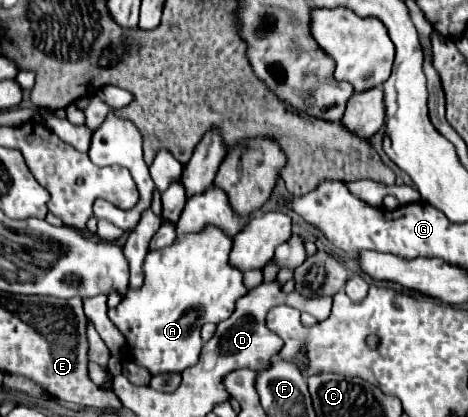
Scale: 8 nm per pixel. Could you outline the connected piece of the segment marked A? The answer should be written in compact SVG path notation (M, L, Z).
M205 226L195 234L181 234L171 246L167 246L167 250L151 250L147 254L145 284L141 286L141 290L129 290L129 294L117 304L117 308L109 308L111 322L127 338L129 354L151 374L183 372L187 366L193 366L203 346L199 336L201 326L205 322L217 324L221 320L227 320L235 310L235 302L249 292L243 284L243 272L229 264L231 246L233 238L215 226Z

